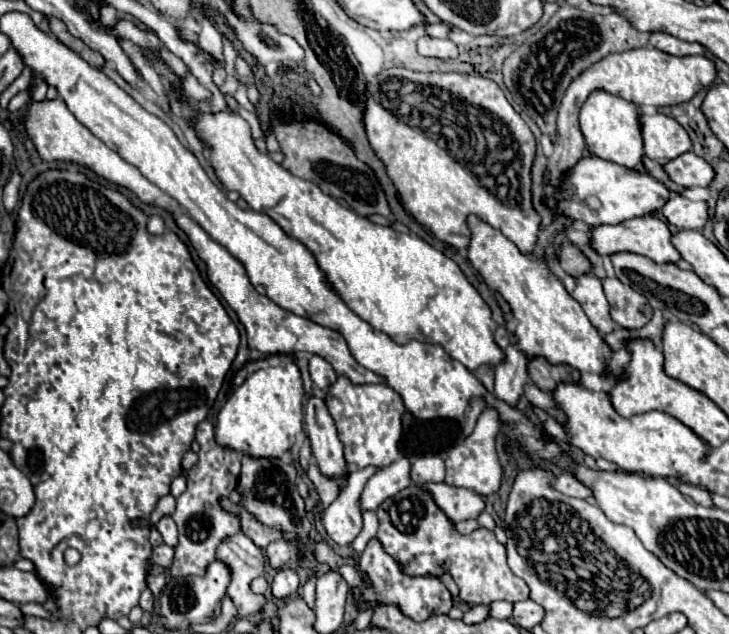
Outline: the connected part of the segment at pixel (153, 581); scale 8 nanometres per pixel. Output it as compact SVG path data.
M150 574L150 576L148 576L148 588L156 594L156 602L154 602L154 606L156 606L156 616L158 616L158 596L160 596L160 592L162 592L162 586L164 586L164 576L162 576L162 574Z

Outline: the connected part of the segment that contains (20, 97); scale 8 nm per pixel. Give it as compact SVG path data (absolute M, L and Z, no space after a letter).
M31 84L28 90L24 90L24 92L18 92L12 100L10 100L10 104L8 104L8 110L10 112L18 112L20 108L24 108L26 104L28 104L28 100L30 100L30 92L33 88L33 84Z

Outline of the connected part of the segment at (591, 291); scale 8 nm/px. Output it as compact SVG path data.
M584 274L576 278L576 288L572 292L572 298L582 306L582 310L586 312L586 316L600 334L610 334L614 330L616 324L610 318L610 306L604 296L602 282L596 276Z

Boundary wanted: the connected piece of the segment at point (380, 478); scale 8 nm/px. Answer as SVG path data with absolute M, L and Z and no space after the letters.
M400 458L386 468L380 468L362 492L362 510L376 510L386 498L398 494L410 484L410 460Z

